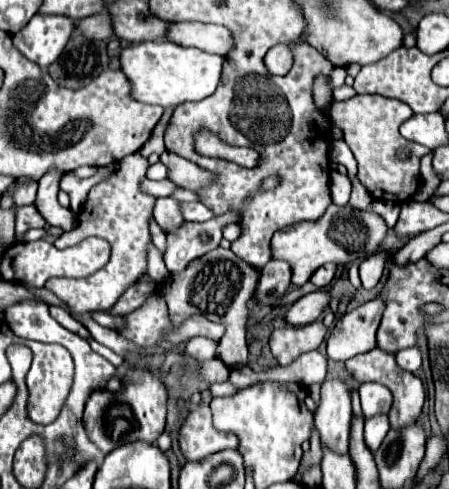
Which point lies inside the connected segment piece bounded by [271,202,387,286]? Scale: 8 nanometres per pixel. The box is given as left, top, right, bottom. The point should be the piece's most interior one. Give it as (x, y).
(344, 234)

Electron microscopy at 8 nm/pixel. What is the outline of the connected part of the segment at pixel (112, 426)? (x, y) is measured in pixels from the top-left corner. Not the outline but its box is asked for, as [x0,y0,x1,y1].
[83,370,167,454]

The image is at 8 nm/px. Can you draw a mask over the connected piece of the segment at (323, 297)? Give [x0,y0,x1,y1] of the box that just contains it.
[285,292,333,326]

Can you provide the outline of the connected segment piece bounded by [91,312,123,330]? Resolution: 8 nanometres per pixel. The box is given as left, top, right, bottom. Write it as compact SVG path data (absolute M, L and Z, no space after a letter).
M93 312L91 314L91 318L97 322L97 324L101 324L101 326L105 326L105 328L111 328L111 330L115 330L115 328L119 328L123 322L121 322L121 318L117 316L117 318L113 318L113 316L109 316L109 314L103 314L103 312Z

